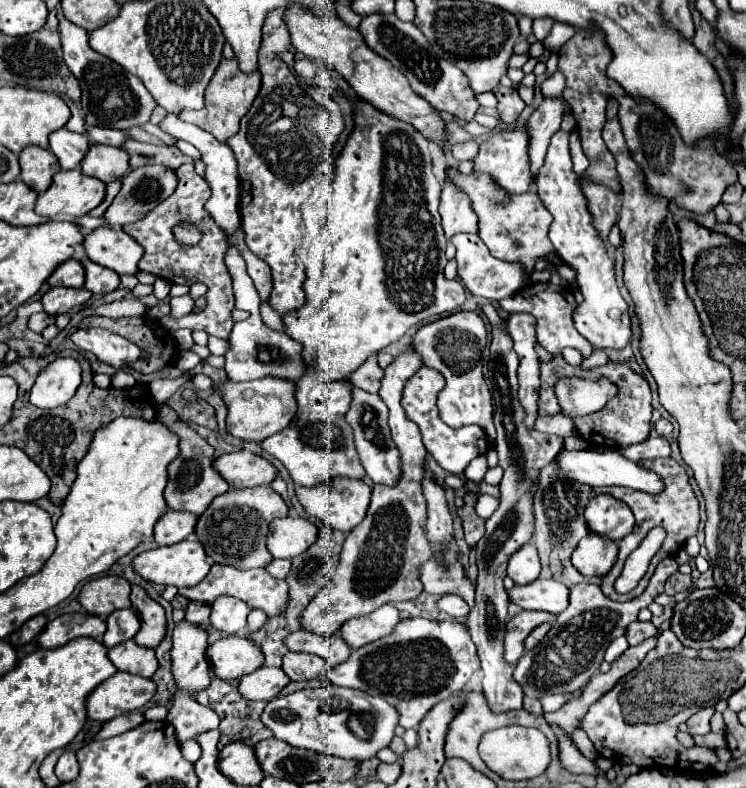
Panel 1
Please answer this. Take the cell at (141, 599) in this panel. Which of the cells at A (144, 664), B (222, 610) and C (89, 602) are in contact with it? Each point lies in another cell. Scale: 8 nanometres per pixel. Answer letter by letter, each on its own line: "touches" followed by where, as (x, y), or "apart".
A: touches (138, 644)
B: apart
C: touches (129, 597)

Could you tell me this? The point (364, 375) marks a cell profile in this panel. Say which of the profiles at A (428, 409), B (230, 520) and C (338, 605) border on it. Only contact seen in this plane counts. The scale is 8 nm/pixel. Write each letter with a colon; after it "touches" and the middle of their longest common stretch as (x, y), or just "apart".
A: apart
B: apart
C: touches (380, 381)

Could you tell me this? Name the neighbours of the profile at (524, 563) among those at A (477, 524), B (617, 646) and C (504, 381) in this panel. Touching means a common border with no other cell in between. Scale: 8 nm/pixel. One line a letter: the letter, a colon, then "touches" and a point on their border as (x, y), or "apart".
A: apart
B: apart
C: touches (512, 554)

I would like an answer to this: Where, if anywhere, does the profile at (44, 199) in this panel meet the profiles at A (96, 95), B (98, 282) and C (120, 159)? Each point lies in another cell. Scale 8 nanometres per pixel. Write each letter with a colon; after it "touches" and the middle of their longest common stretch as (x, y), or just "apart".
A: apart
B: apart
C: touches (91, 176)

